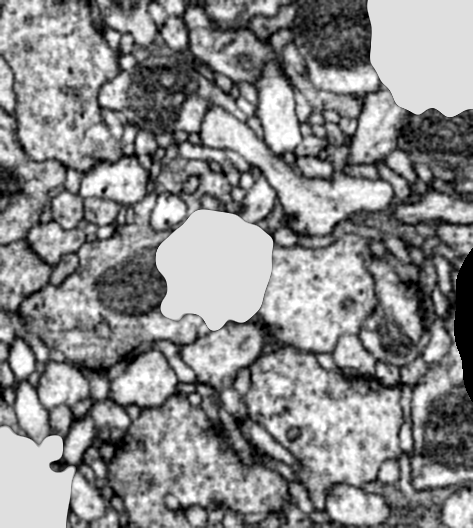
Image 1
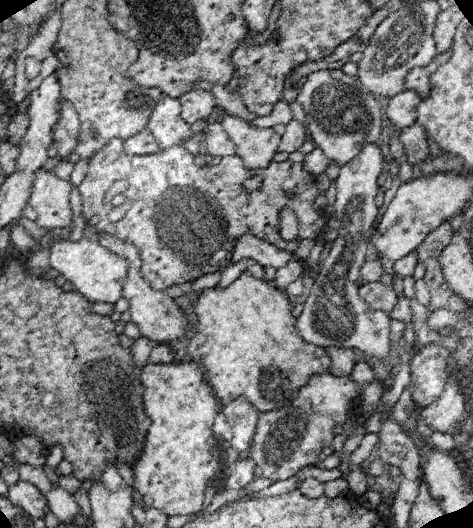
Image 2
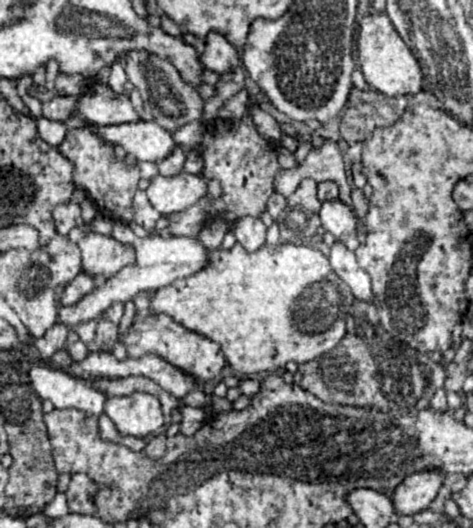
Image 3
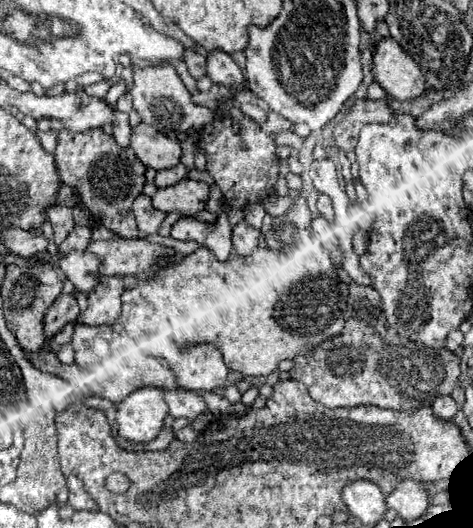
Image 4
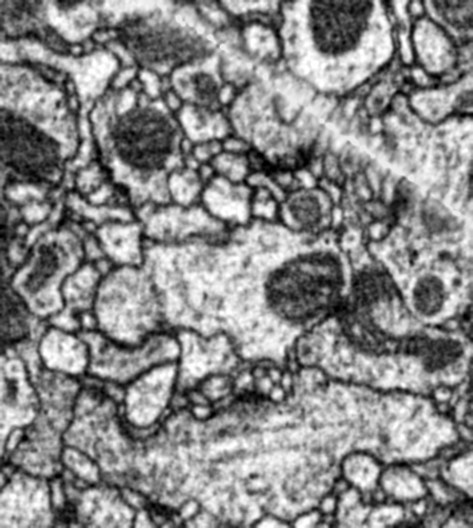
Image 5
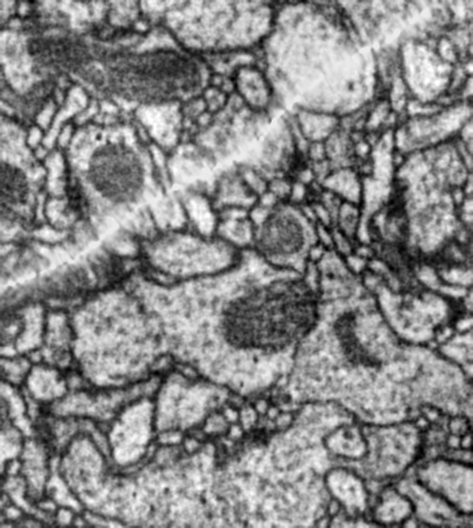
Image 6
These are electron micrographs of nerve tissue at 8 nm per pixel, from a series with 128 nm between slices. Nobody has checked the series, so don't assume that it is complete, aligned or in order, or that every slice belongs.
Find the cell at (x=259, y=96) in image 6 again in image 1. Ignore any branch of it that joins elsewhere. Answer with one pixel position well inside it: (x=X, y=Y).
(x=175, y=34)

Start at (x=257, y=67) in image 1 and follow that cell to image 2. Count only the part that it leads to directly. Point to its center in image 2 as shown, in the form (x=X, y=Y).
(x=412, y=140)

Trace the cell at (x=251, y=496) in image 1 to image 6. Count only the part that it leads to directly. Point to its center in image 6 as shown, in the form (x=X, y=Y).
(x=276, y=485)

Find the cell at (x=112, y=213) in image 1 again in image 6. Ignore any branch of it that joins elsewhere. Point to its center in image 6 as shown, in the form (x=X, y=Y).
(x=170, y=215)

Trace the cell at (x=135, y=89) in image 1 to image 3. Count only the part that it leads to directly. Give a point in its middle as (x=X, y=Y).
(x=100, y=106)

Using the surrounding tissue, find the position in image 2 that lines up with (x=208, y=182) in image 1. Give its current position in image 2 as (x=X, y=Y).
(x=299, y=209)

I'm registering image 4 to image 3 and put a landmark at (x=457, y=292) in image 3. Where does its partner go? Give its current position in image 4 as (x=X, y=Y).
(x=462, y=289)

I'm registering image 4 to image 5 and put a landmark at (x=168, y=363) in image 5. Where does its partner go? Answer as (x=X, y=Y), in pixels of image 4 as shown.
(x=157, y=391)

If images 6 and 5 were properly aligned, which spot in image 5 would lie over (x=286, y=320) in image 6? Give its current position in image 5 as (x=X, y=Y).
(x=300, y=297)

